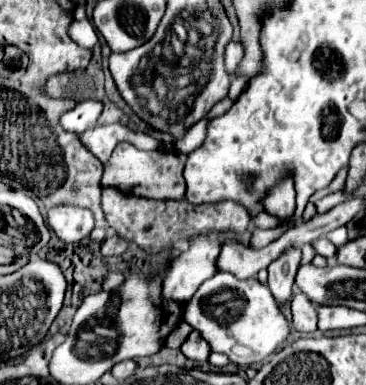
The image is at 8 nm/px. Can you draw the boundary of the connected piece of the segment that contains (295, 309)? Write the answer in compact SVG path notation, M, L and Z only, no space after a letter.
M302 291L294 293L290 305L292 305L292 327L304 333L316 331L316 305L308 301L308 297Z

